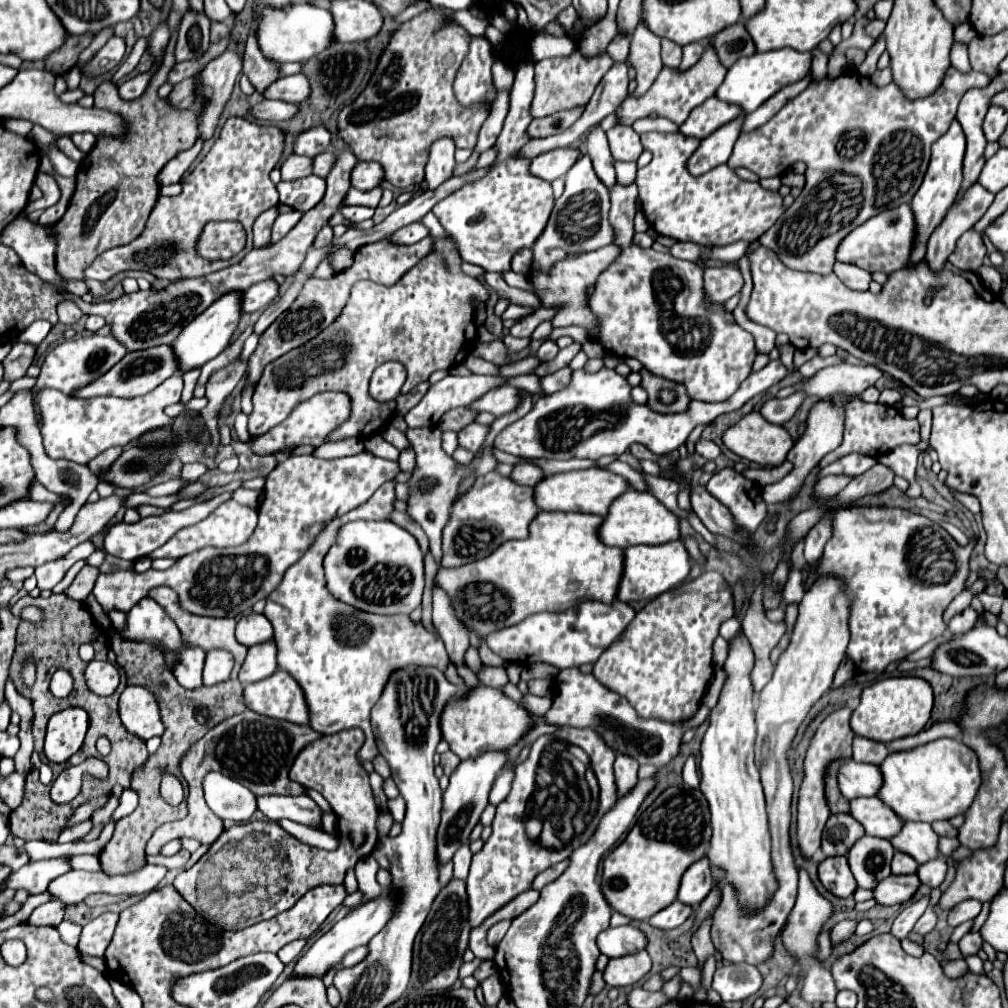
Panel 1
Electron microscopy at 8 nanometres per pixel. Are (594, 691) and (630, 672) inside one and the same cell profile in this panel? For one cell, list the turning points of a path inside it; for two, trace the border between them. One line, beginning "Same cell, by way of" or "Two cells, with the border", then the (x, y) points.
Two cells, with the border (592, 673), (603, 686), (624, 696), (641, 718), (654, 718), (663, 722), (678, 724), (694, 718), (694, 715), (699, 711), (700, 705), (702, 705)

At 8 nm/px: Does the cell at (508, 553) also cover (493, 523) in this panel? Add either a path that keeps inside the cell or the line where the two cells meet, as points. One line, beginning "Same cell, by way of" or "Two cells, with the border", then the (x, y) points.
Two cells, with the border (442, 567), (459, 567), (471, 562), (478, 562), (493, 554), (499, 546), (509, 542), (509, 540), (524, 540), (528, 538), (531, 522), (542, 511)

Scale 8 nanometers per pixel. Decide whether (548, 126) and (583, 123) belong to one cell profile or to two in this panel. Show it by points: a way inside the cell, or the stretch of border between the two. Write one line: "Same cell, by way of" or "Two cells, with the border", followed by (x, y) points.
Two cells, with the border (532, 139), (546, 138), (547, 136), (554, 136), (560, 134), (561, 132), (564, 132), (565, 130), (568, 130), (583, 115), (586, 105)

